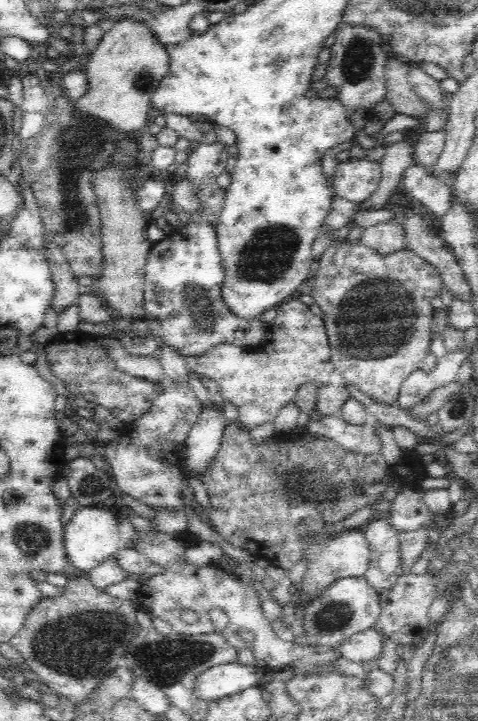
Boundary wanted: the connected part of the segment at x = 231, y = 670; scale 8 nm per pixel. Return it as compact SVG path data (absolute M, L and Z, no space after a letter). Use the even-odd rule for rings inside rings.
M235 662L211 666L196 678L193 693L206 702L220 700L251 686L259 686L266 671L255 664Z

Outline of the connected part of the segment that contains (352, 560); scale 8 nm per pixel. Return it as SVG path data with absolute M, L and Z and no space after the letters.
M363 529L346 530L330 538L326 543L310 546L301 558L307 564L307 572L299 583L300 595L311 600L340 578L360 578L367 572L370 563L370 548Z

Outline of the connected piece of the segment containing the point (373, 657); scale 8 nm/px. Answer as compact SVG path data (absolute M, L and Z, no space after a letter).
M373 628L364 630L360 634L350 636L337 649L341 656L352 662L376 662L384 648L384 636Z

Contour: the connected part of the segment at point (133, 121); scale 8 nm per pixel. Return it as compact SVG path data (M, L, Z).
M121 19L104 34L98 48L92 51L87 74L90 90L73 102L79 118L97 118L108 126L126 133L140 133L148 127L151 97L169 70L166 46L158 42L144 23Z

